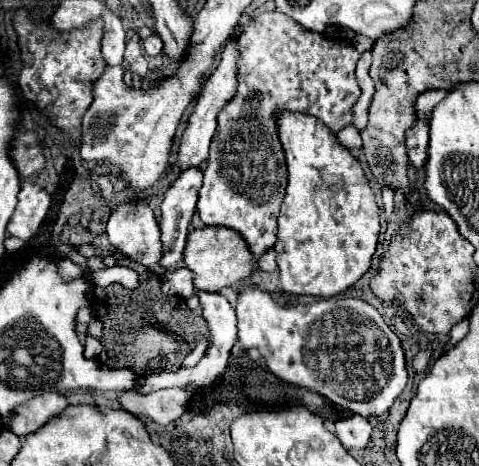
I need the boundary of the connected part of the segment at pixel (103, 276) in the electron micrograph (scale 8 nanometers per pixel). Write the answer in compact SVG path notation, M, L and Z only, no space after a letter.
M115 265L93 272L92 284L95 286L106 287L116 282L128 289L128 268Z

